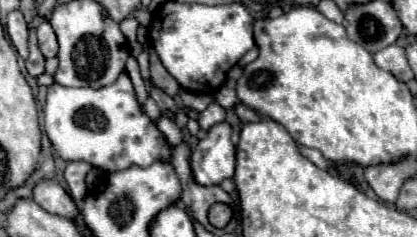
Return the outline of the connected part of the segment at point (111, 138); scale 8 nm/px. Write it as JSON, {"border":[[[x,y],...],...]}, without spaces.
{"border":[[[123,72],[113,84],[101,88],[67,88],[51,84],[43,110],[47,136],[63,160],[83,160],[107,172],[131,164],[145,168],[155,160],[171,160],[167,140],[135,100],[127,72]]]}

